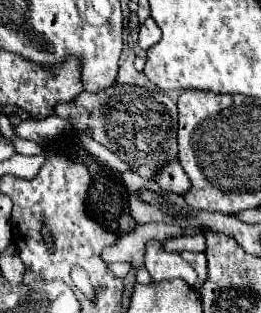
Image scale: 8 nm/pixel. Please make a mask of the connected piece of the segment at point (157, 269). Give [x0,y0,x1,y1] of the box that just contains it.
[146,242,198,288]

